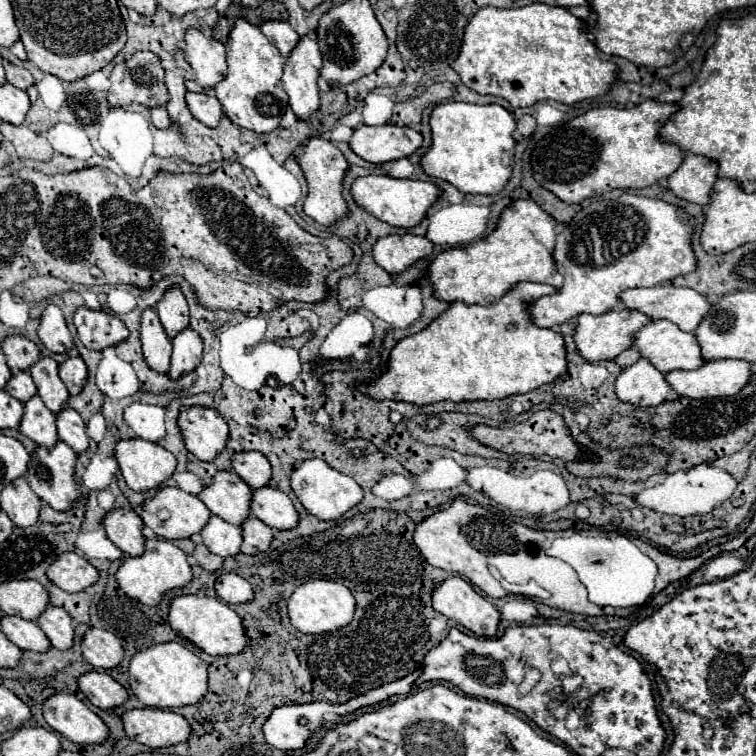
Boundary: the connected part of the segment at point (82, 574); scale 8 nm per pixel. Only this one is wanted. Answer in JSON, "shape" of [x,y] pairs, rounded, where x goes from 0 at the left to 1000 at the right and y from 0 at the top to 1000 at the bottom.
{"shape":[[[83,731],[65,750],[62,763],[89,784],[104,784],[126,774],[131,766],[128,753],[102,731]]]}

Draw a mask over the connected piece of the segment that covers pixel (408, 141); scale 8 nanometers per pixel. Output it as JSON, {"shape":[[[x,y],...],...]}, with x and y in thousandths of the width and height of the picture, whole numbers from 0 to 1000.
{"shape":[[[478,165],[462,187],[464,197],[488,216],[512,216],[541,208],[557,194],[557,189],[560,181],[554,173],[528,165]]]}

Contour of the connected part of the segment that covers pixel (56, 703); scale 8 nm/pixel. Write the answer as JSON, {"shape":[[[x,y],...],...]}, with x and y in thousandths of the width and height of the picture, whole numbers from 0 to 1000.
{"shape":[[[75,917],[57,933],[60,954],[70,967],[102,985],[139,983],[144,975],[142,959],[110,927],[91,917]]]}

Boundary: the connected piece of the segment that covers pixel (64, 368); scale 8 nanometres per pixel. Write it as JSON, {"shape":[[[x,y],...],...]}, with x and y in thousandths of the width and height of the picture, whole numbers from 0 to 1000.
{"shape":[[[102,470],[91,472],[86,480],[78,483],[78,499],[81,504],[89,509],[94,522],[104,522],[112,504],[115,504],[115,485],[112,478]]]}

